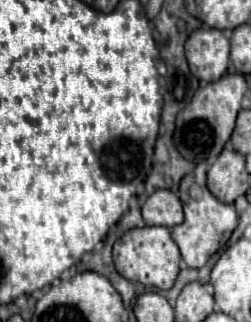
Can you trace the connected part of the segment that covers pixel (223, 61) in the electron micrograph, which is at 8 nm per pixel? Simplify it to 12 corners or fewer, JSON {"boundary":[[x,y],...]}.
{"boundary":[[196,29],[186,41],[194,77],[218,81],[230,63],[224,31]]}

